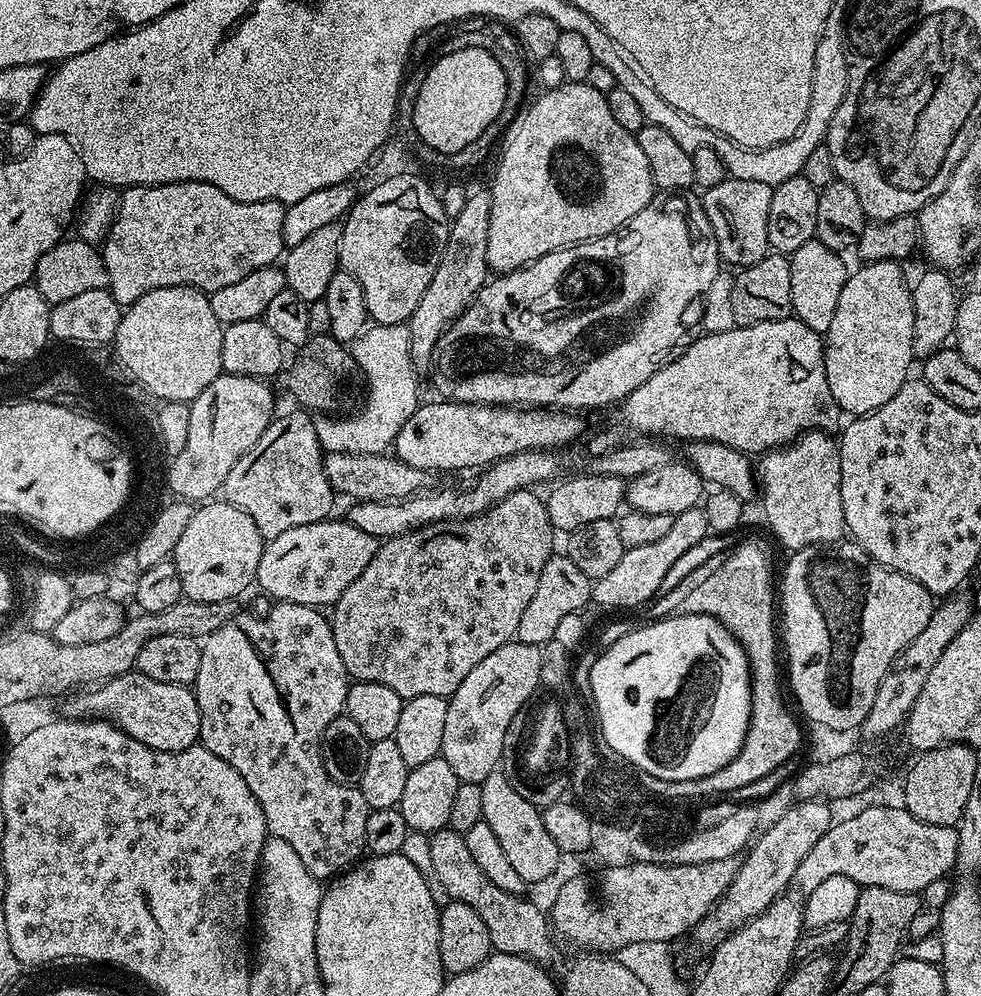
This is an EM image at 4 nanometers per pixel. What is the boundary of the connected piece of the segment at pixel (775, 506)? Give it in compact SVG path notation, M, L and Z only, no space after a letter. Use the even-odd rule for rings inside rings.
M806 432L783 448L763 453L759 460L758 500L760 496L773 534L788 550L811 544L827 546L845 535L840 445L829 433Z

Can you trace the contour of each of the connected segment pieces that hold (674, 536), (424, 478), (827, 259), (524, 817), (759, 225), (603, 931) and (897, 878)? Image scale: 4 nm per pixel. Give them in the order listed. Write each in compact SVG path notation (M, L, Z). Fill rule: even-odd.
M697 506L690 510L682 510L682 514L672 517L670 531L658 542L649 542L647 546L625 548L622 558L614 565L610 574L602 574L602 578L594 581L592 586L591 603L601 604L604 608L640 608L648 599L655 597L662 583L662 578L669 573L670 566L678 558L693 549L710 534L706 514L703 507Z
M330 452L325 455L324 469L333 493L349 496L349 501L386 502L404 500L418 492L431 489L433 473L422 468L406 466L395 454L346 454Z
M813 238L806 246L790 253L790 298L795 319L801 320L810 330L826 334L830 322L834 319L834 309L838 306L838 297L842 286L846 286L850 268L844 265L845 257L830 250L821 240Z
M503 770L491 772L480 784L482 790L482 823L494 830L494 838L502 846L506 858L514 866L514 871L522 877L525 885L532 885L554 873L561 854L560 848L550 838L541 809L535 808L506 778Z
M723 178L705 196L702 196L704 213L716 235L720 259L725 265L747 266L757 264L769 255L768 219L773 185L766 182L746 182Z
M739 855L727 856L726 858L718 858L711 860L705 864L634 864L628 866L614 866L613 868L603 869L599 873L600 885L597 886L596 892L592 889L592 884L588 881L587 875L576 876L570 882L566 882L561 892L558 894L558 900L554 903L550 911L550 923L554 929L557 937L565 936L568 940L573 940L574 943L580 947L580 950L591 950L596 954L612 954L617 949L624 946L630 946L631 943L636 942L676 942L679 936L687 937L692 929L696 927L699 920L704 920L715 909L716 905L720 903L720 899L727 894L728 888L734 882L734 878L740 869L741 857Z
M877 803L861 807L845 820L837 819L814 842L814 850L798 862L790 885L793 893L807 897L826 878L846 875L866 888L885 888L899 892L923 893L930 882L945 879L955 869L958 834L951 824L931 824L914 818L905 807ZM796 891L796 892L795 892Z

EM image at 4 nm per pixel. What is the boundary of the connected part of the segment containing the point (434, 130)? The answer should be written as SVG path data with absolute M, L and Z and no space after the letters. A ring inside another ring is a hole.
M463 48L435 59L428 73L419 77L420 89L410 124L426 147L451 158L498 118L506 102L508 79L498 58L486 48Z

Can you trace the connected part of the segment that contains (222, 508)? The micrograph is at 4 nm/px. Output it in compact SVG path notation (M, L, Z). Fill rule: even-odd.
M216 502L205 503L193 511L182 538L178 538L174 553L184 596L194 602L240 598L248 587L253 587L266 543L258 534L258 526L254 526L254 518L250 518L250 514L227 502L212 503Z

